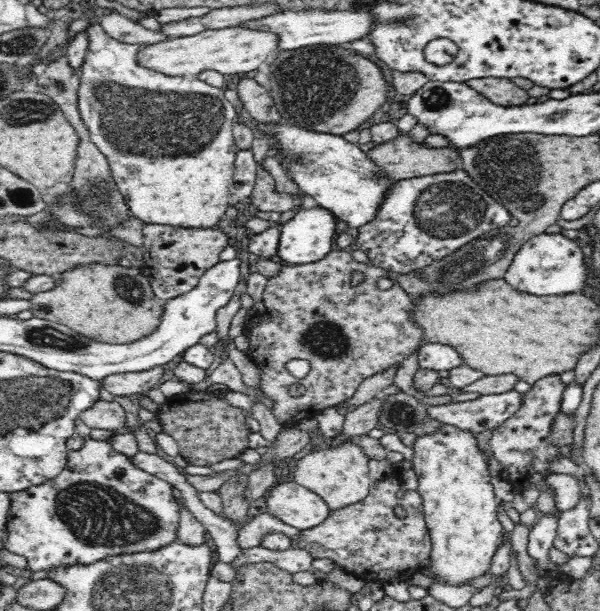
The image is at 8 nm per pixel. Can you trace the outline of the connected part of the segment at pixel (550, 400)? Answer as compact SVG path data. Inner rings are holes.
M552 374L544 379L538 379L530 386L528 392L524 392L520 410L516 410L511 418L508 418L501 426L492 432L488 444L488 450L492 457L503 464L503 478L512 484L516 493L522 493L528 485L534 484L541 491L552 490L545 485L546 477L551 473L546 462L556 452L561 452L569 457L570 449L567 446L553 446L548 444L548 432L552 428L552 420L560 413L560 402L566 386L559 374Z

